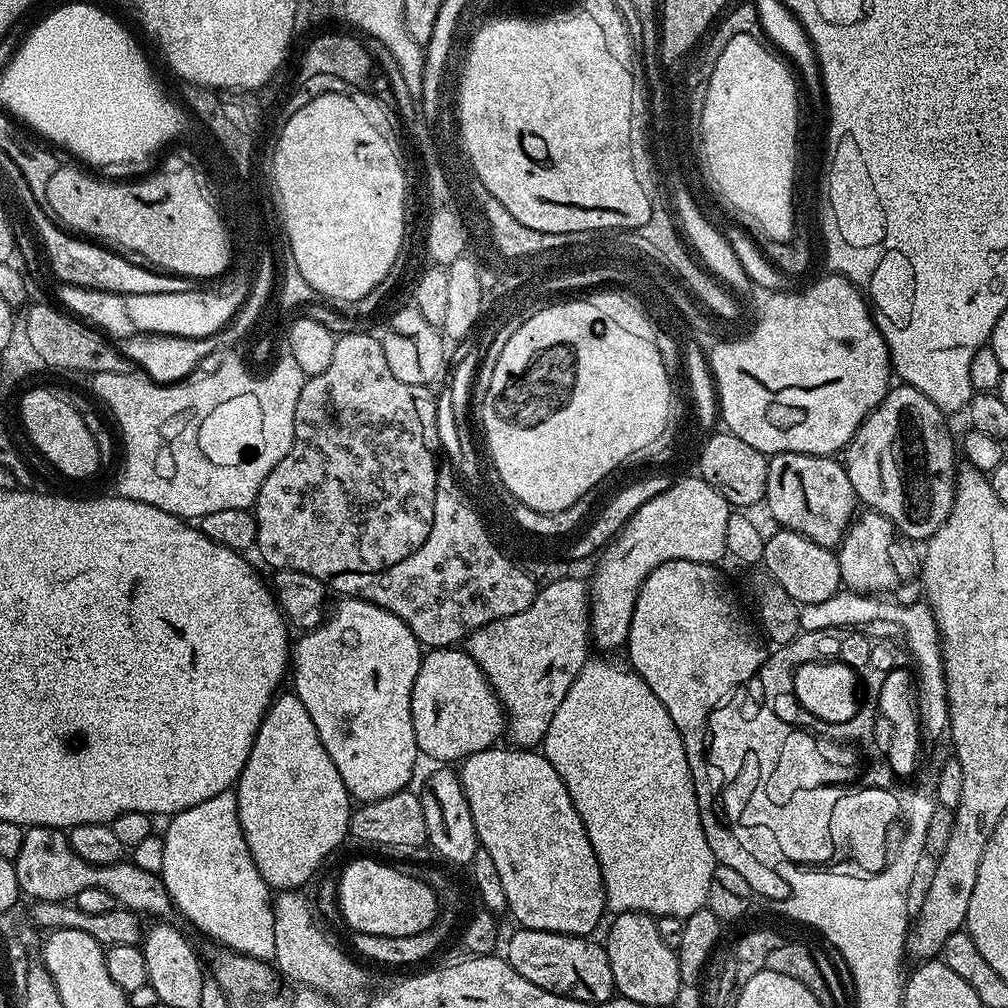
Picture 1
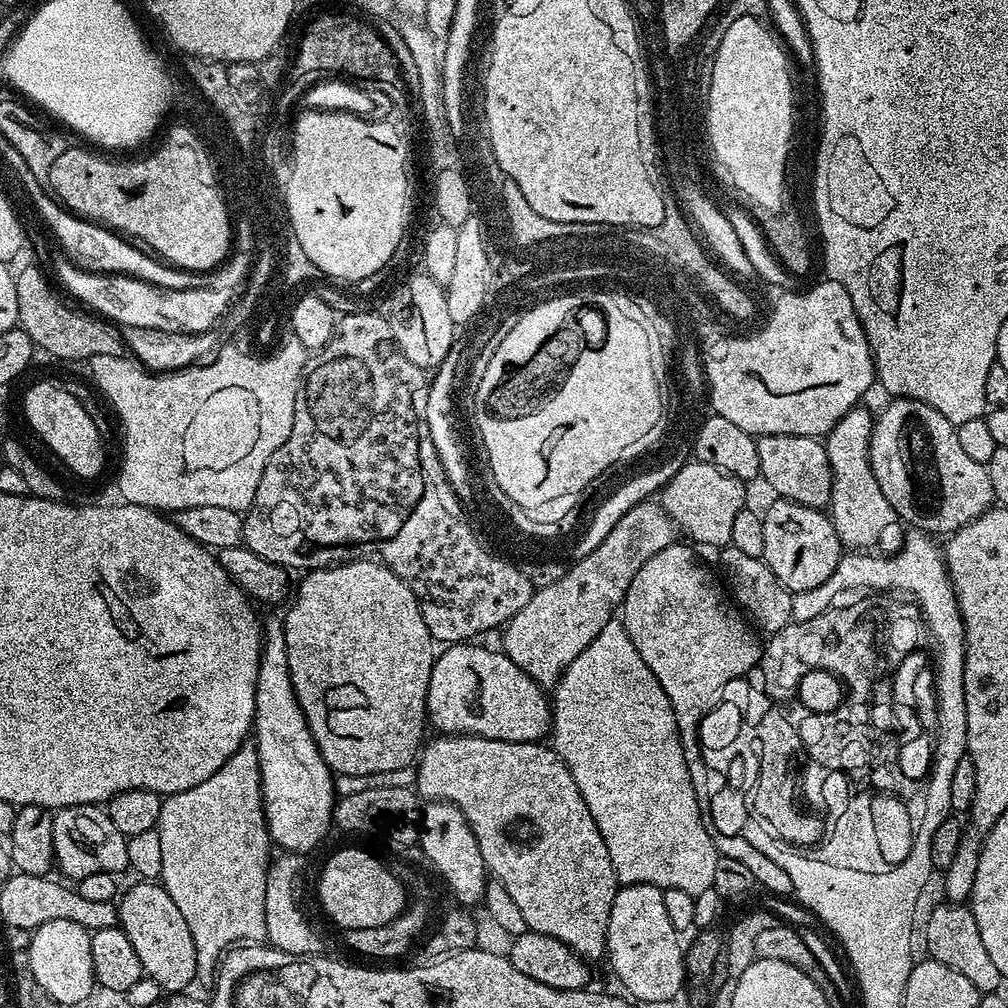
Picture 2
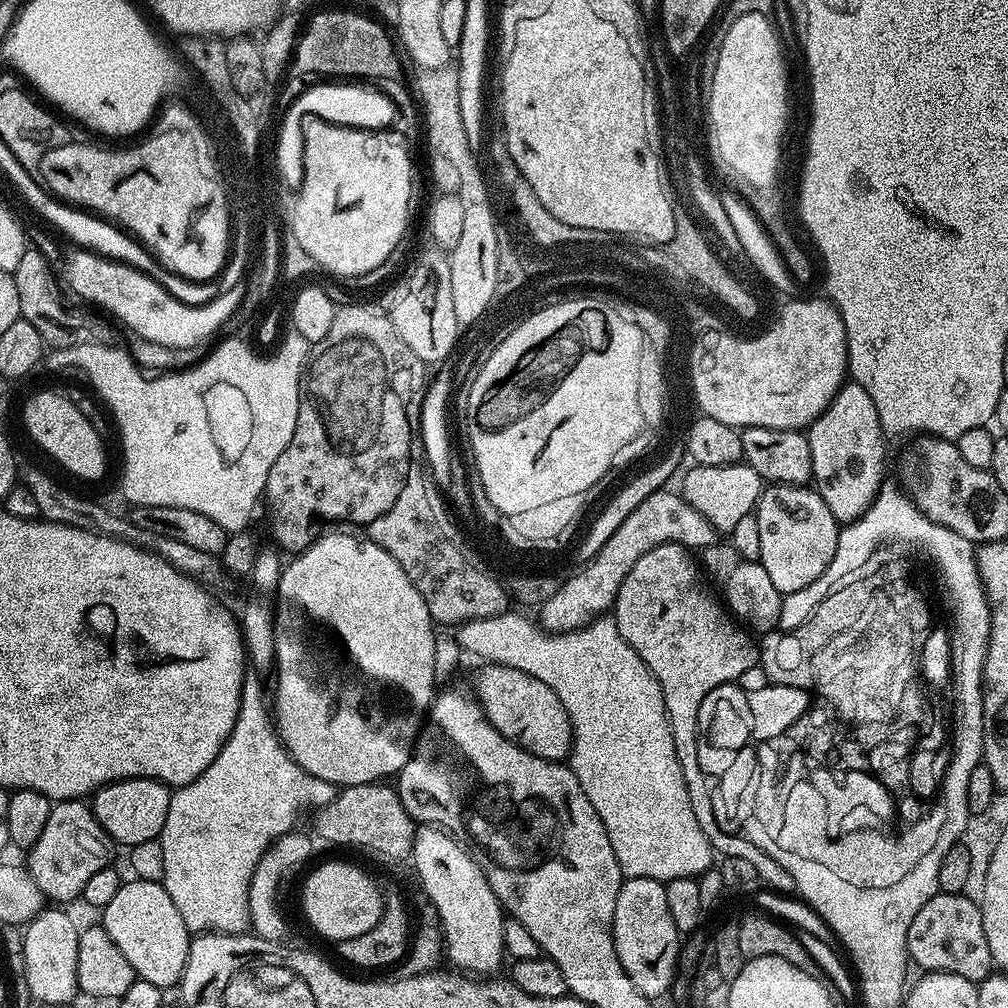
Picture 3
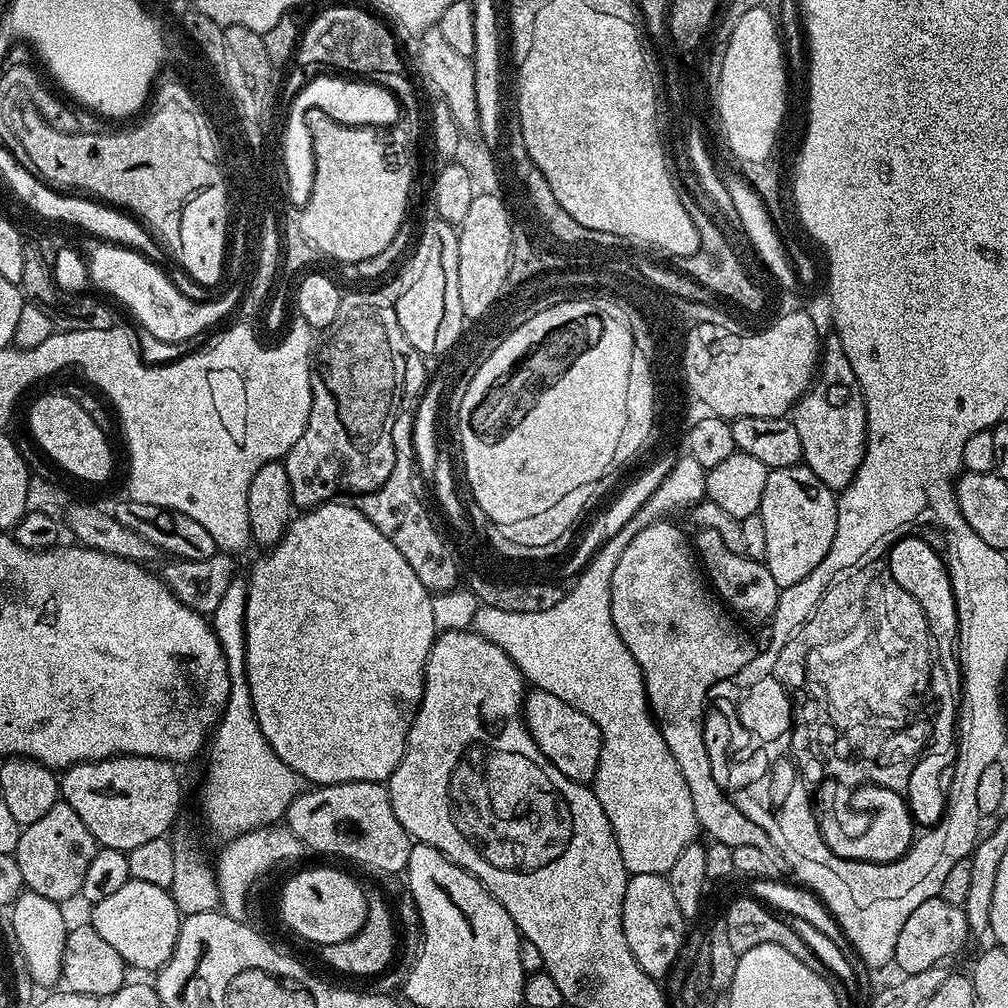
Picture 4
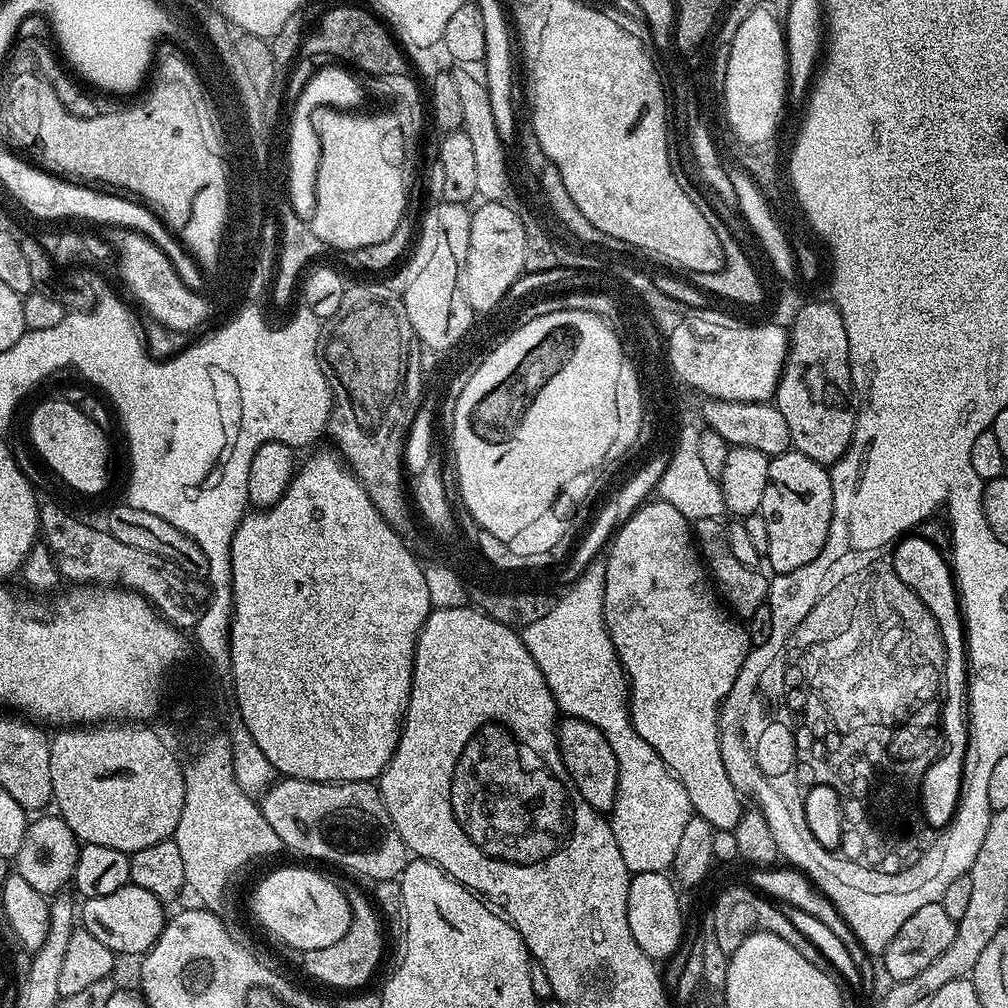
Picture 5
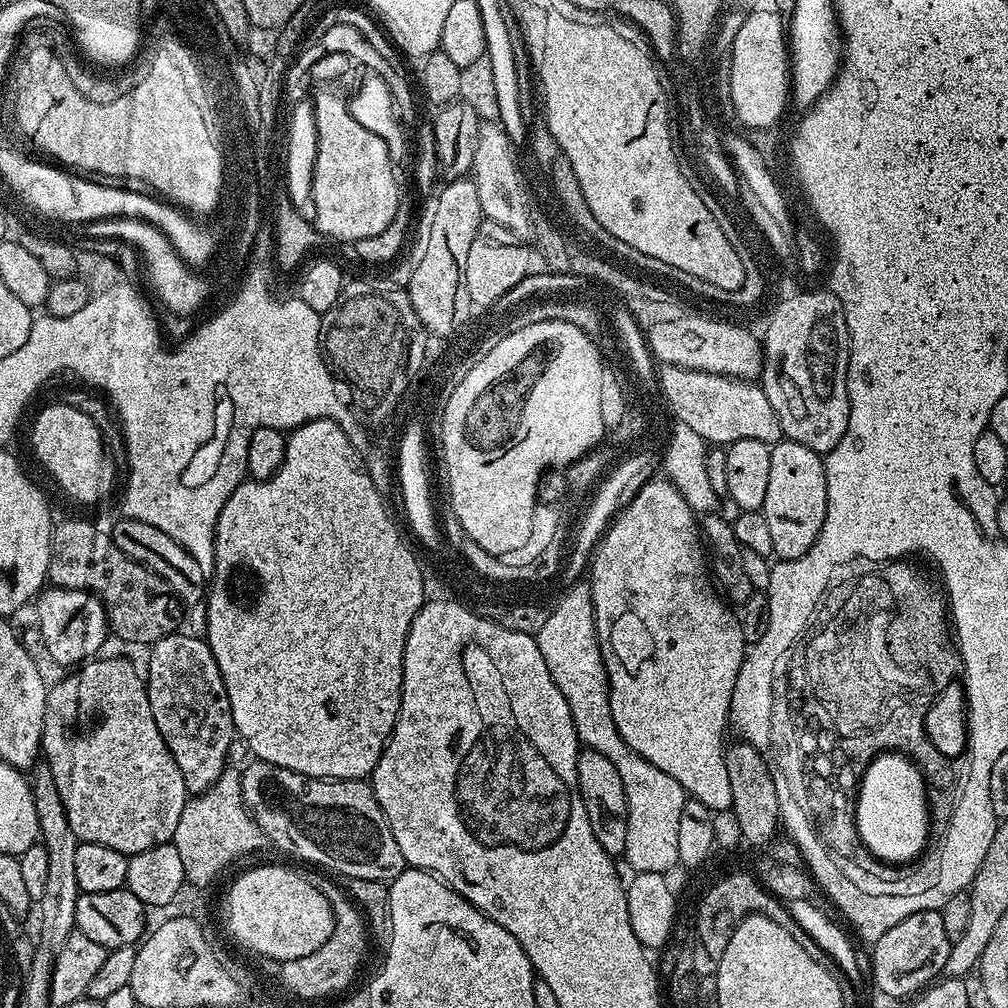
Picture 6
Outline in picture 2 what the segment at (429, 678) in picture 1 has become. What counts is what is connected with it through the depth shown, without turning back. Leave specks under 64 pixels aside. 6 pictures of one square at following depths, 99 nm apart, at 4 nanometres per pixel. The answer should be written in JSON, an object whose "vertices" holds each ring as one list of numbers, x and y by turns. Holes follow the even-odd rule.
{"vertices":[[480,642,453,644,443,651,433,659,426,694,426,720,437,728,437,733,481,736,511,744,534,744,549,735,552,727,549,697,503,651,491,652]]}

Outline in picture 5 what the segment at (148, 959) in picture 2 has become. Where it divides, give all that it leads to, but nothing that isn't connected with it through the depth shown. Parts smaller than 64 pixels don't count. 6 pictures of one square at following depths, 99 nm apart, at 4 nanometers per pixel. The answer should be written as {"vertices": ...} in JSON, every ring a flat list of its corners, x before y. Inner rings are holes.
{"vertices":[[130,882,114,890,114,894,102,894,102,898,84,900,78,916,82,921,82,927,90,934,94,934,98,942,110,946,112,952,121,957,136,955,139,957,153,948,156,939,162,934,166,923,164,908,165,905,158,897]]}

